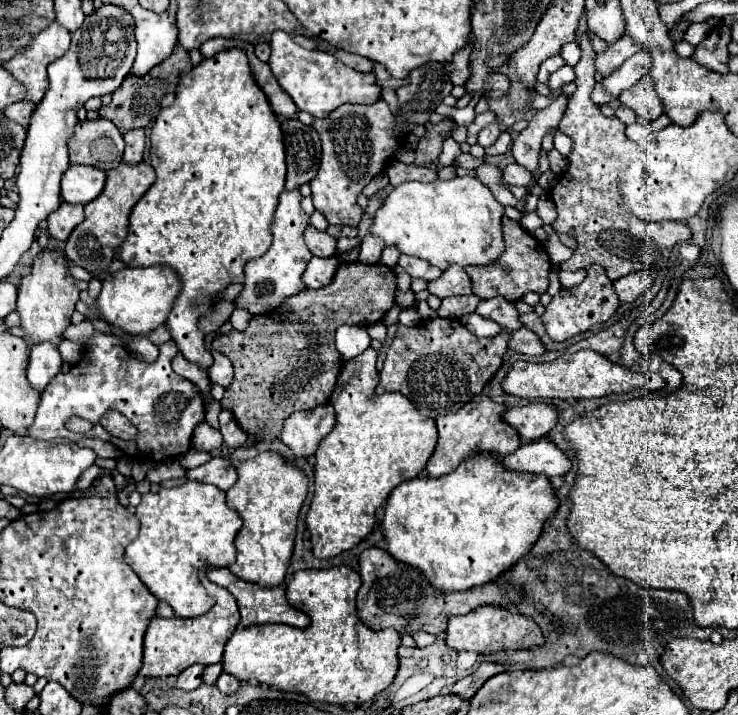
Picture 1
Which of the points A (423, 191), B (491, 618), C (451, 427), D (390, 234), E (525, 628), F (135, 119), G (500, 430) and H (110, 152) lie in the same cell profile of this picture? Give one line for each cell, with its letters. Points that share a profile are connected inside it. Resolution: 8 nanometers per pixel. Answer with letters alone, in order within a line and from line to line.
A D
B E
C G
F
H

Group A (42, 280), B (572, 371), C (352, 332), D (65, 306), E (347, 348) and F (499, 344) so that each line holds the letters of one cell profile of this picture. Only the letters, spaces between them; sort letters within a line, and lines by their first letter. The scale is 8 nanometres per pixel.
A D
B
C E
F

